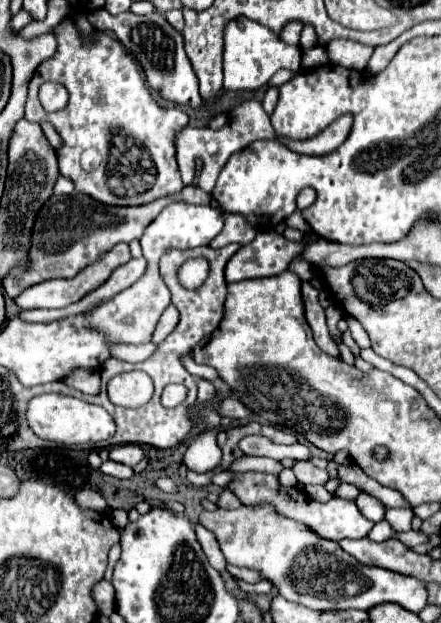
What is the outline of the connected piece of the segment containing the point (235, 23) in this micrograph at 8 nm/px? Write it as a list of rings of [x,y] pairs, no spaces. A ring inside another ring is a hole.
[[[236,18],[226,24],[224,30],[224,88],[228,90],[256,90],[278,72],[278,70],[294,70],[300,66],[300,46],[288,46],[270,30],[252,22],[248,18]]]

